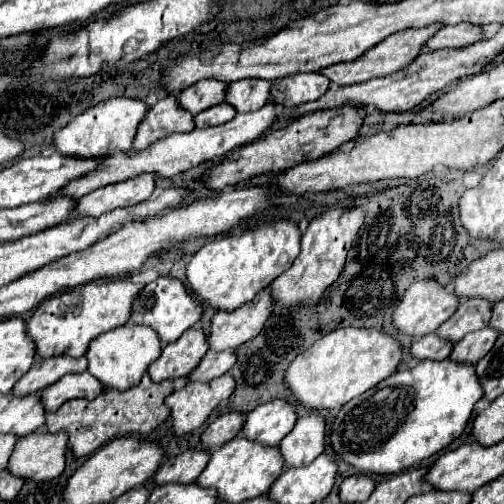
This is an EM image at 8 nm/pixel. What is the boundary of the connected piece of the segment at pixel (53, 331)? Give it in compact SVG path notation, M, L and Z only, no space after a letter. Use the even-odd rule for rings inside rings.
M127 279L123 281L95 281L87 285L79 285L69 293L53 295L45 299L35 311L33 317L27 321L27 335L35 343L37 357L83 357L89 341L97 335L121 327L127 323L131 315L131 301L143 289L143 285L135 285Z

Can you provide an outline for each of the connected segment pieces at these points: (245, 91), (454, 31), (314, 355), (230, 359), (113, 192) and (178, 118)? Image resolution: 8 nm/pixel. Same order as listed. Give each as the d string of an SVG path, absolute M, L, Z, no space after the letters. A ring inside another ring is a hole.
M241 79L229 85L227 103L231 103L237 113L257 111L263 107L271 93L271 81L265 79Z
M459 23L459 25L445 25L439 33L435 33L425 45L429 49L441 47L463 47L481 39L483 27L473 23Z
M337 329L321 337L315 345L299 353L283 379L295 401L305 409L333 411L347 401L359 397L379 381L387 379L401 359L401 347L397 339L377 329Z
M207 351L207 355L201 359L199 367L195 367L191 371L191 375L185 377L185 381L187 383L191 383L191 381L211 381L215 377L225 375L231 369L233 363L235 363L233 351L221 351L221 353Z
M145 173L145 175L131 177L131 181L99 187L77 201L75 215L99 217L117 207L129 207L129 205L147 201L155 189L155 179L157 179L155 173Z
M167 95L165 99L155 103L149 109L147 117L141 121L135 141L133 141L133 147L143 149L167 135L187 133L193 129L195 129L193 115L187 109L179 107L175 95Z

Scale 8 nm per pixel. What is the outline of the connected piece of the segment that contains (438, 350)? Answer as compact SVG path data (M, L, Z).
M431 333L431 335L425 335L425 337L417 339L417 341L413 341L409 353L411 353L411 357L415 357L419 361L423 361L423 359L439 361L439 359L449 357L451 347L453 347L451 341L443 341L435 333Z

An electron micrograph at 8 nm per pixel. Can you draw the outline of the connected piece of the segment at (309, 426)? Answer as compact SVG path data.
M319 415L301 417L293 431L283 437L279 443L279 453L285 467L303 467L309 465L315 457L323 453L325 439L325 421Z

